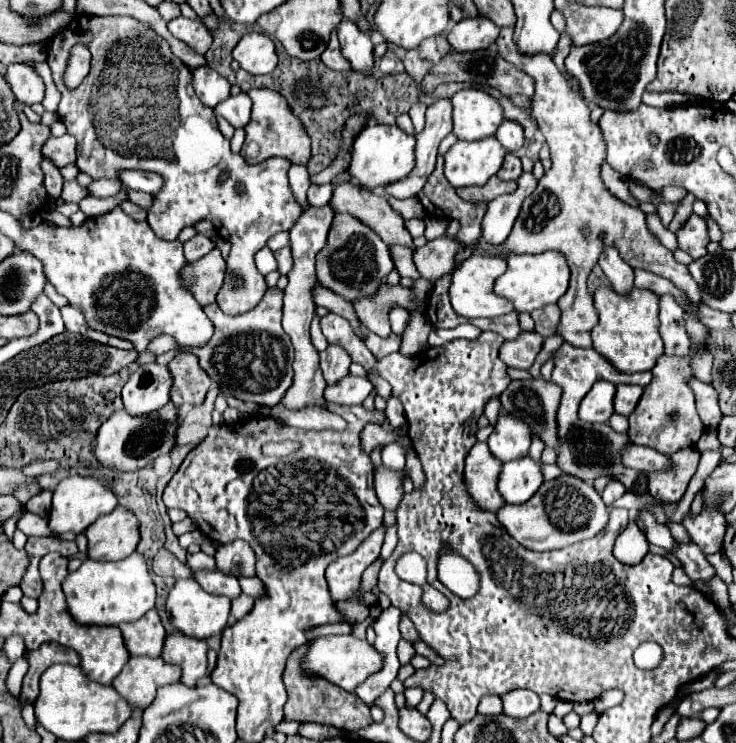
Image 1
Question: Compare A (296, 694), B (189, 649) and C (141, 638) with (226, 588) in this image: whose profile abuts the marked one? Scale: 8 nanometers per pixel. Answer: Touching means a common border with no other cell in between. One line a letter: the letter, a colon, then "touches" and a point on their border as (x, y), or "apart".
A: apart
B: apart
C: apart

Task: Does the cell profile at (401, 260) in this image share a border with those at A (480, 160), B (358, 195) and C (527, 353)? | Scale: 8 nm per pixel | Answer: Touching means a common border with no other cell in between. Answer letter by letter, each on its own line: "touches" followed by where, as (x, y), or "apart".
A: apart
B: touches (402, 244)
C: apart

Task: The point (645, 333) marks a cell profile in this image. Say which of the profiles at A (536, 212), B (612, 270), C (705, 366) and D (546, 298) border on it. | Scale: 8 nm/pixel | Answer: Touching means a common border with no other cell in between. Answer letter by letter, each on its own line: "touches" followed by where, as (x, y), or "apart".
A: touches (598, 319)
B: touches (618, 291)
C: apart
D: apart

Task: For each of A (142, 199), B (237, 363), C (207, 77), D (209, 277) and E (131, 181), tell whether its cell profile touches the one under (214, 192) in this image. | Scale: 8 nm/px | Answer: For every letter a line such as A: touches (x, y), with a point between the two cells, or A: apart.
A: touches (151, 203)
B: touches (244, 311)
C: touches (195, 92)
D: touches (220, 288)
E: touches (145, 171)

